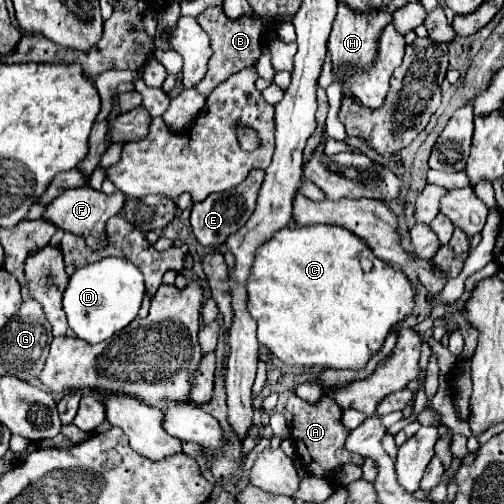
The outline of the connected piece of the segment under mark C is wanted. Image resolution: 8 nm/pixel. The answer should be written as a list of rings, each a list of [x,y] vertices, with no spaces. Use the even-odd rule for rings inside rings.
[[[316,224],[316,226],[298,226],[294,230],[290,230],[290,228],[278,230],[264,246],[258,248],[254,268],[252,268],[252,278],[248,280],[248,310],[258,324],[258,342],[264,344],[276,358],[280,358],[282,362],[286,362],[290,366],[328,366],[332,370],[346,370],[346,368],[362,370],[368,364],[368,360],[382,350],[386,336],[400,322],[404,322],[408,316],[412,316],[414,308],[416,308],[416,288],[414,288],[412,280],[408,280],[406,274],[392,268],[388,262],[380,260],[360,236],[352,234],[350,230],[346,230],[342,226]]]

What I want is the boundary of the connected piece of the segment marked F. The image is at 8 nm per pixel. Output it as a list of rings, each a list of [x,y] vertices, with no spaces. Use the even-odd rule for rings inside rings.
[[[82,186],[82,188],[66,190],[58,198],[54,198],[54,202],[50,202],[46,206],[46,212],[44,212],[42,218],[54,222],[62,230],[70,230],[70,232],[82,234],[86,238],[86,242],[88,242],[90,248],[98,248],[100,246],[100,236],[104,236],[104,224],[106,224],[106,220],[110,216],[122,212],[124,204],[126,204],[126,198],[120,192],[114,192],[114,194],[108,196],[108,194],[98,192],[98,190],[90,188],[90,186]]]

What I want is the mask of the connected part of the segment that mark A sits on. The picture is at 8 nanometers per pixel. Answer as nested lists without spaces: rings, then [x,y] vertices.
[[[324,394],[316,404],[310,404],[308,400],[300,400],[300,398],[290,398],[286,402],[286,408],[288,408],[288,412],[292,412],[292,434],[290,434],[292,442],[300,454],[300,458],[304,460],[306,468],[314,476],[328,478],[330,472],[334,472],[334,468],[344,462],[354,462],[354,464],[362,466],[364,458],[360,454],[350,454],[344,448],[348,430],[344,430],[344,426],[340,426],[342,408],[336,404],[336,400],[330,394]]]

